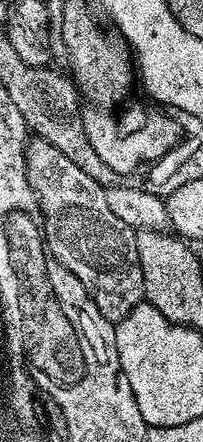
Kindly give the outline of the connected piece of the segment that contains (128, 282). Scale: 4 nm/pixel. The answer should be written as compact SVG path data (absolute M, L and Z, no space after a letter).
M30 139L25 147L27 178L41 207L45 247L79 282L99 306L99 314L114 322L122 320L145 297L143 270L139 267L137 232L128 228L107 206L105 188L95 178L83 174L67 154L55 150L51 142Z

